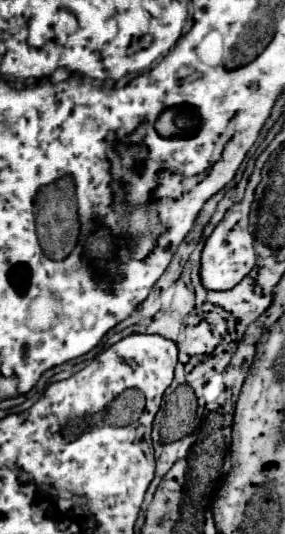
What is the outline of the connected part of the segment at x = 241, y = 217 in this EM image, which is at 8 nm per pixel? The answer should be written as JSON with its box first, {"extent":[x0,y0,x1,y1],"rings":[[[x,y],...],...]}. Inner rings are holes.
{"extent":[200,154,266,290],"rings":[[[266,154],[256,162],[254,174],[246,186],[246,194],[242,198],[242,202],[234,204],[234,208],[230,208],[230,212],[226,212],[226,216],[222,218],[222,224],[218,224],[218,228],[214,228],[214,232],[208,236],[204,252],[202,252],[202,266],[200,266],[200,278],[202,284],[208,290],[230,290],[234,288],[244,276],[250,274],[250,270],[254,268],[254,236],[248,230],[248,214],[250,214],[250,206],[254,202],[254,191],[256,186],[262,180],[262,164],[264,164]]]}

